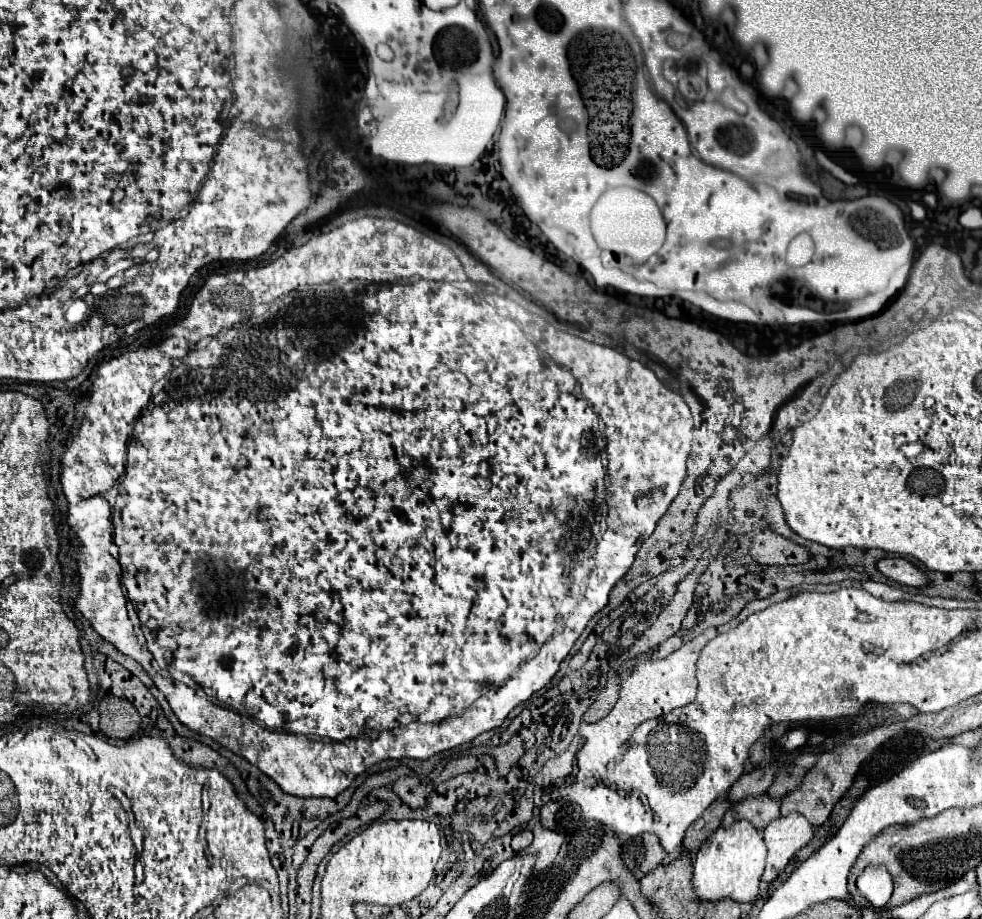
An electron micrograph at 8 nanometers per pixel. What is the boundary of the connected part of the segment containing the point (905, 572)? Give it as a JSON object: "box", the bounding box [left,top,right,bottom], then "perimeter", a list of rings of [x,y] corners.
{"box":[877,558,927,586],"perimeter":[[[883,558],[877,562],[877,570],[887,576],[889,580],[895,580],[903,586],[923,586],[927,584],[927,578],[921,570],[917,570],[911,562],[907,562],[905,558]]]}

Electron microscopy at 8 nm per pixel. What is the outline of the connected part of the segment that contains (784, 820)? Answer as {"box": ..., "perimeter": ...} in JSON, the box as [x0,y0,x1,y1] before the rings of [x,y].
{"box":[763,814,813,882],"perimeter":[[[789,814],[773,820],[763,830],[763,834],[769,848],[763,880],[773,882],[793,858],[793,854],[813,838],[813,826],[801,814]]]}

